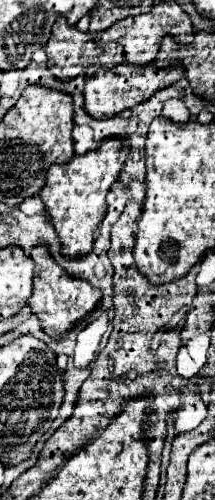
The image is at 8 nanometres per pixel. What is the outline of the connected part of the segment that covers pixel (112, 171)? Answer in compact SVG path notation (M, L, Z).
M106 138L96 150L82 156L74 156L66 164L52 164L48 170L46 186L40 190L40 198L46 204L46 212L62 240L64 256L82 256L92 250L94 230L106 214L106 194L118 180L118 174L130 154L126 138Z

